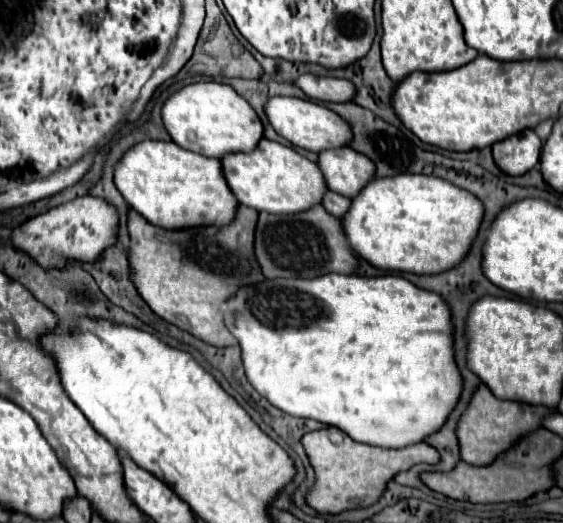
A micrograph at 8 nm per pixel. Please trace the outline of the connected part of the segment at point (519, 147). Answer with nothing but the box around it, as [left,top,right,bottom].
[492,130,542,176]

